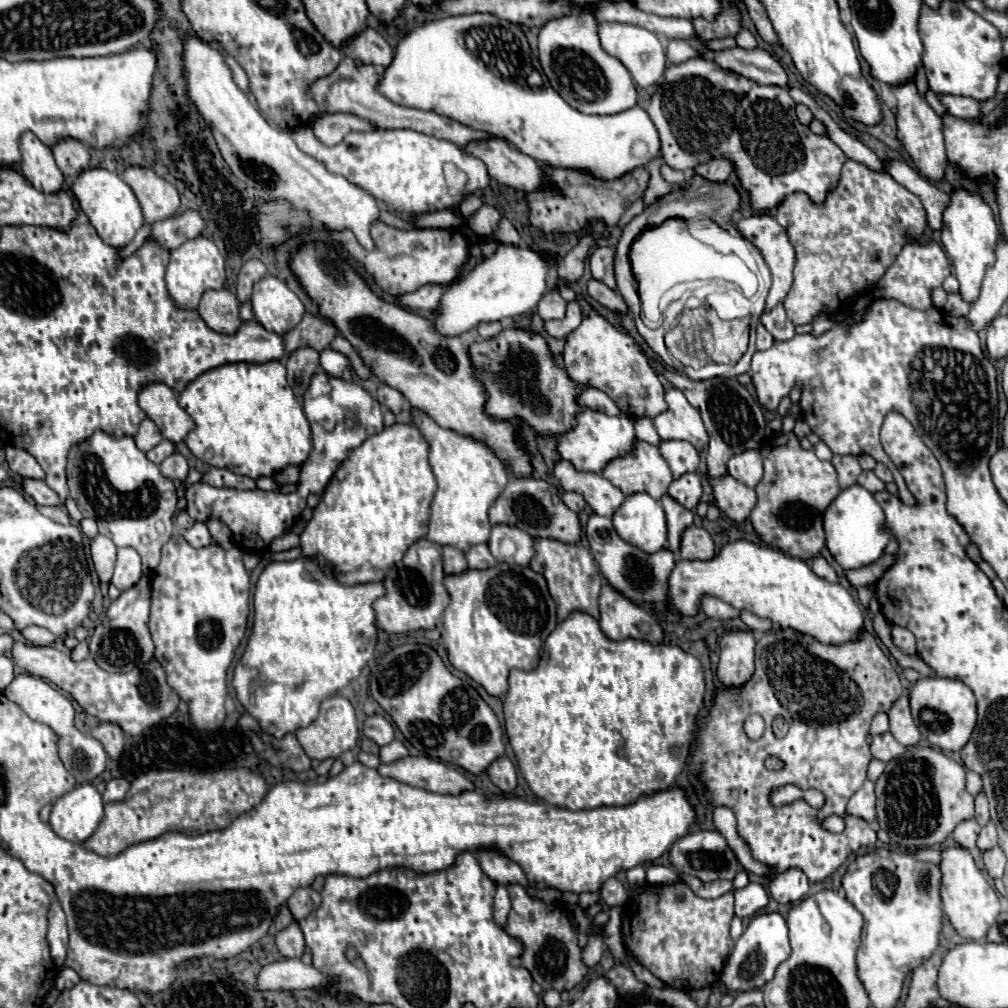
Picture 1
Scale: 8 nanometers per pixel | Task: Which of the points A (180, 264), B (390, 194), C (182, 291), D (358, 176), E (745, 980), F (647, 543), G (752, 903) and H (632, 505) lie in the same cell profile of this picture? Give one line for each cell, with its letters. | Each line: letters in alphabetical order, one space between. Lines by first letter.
A C
B D
E
F H
G

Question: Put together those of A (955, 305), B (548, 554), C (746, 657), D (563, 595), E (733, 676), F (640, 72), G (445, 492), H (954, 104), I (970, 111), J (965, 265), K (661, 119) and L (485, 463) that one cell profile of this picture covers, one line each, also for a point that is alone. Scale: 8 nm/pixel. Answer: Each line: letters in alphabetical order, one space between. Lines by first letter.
A
B D
C E
F
G L
H I
J
K

